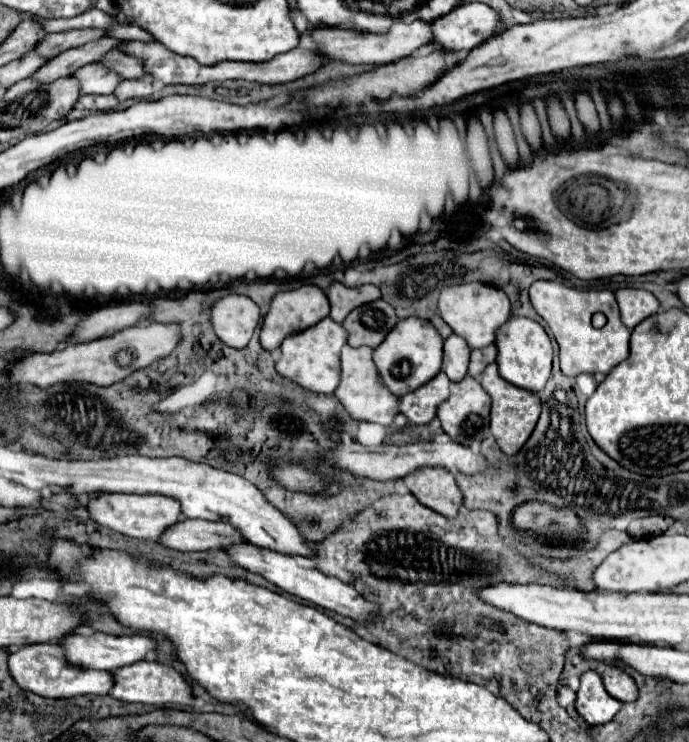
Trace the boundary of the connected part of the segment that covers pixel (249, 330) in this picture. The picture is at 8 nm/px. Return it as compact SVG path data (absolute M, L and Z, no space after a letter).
M242 294L224 296L212 310L212 324L218 338L232 348L244 348L250 342L258 320L260 308L252 298Z

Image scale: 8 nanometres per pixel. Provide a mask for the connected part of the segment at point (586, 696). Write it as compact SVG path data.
M588 670L580 676L576 710L590 726L610 722L620 708L622 704L606 692L602 678L596 670Z

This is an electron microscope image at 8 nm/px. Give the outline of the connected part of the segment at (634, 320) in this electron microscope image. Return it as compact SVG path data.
M620 288L616 290L616 300L620 306L622 322L632 330L638 322L658 312L660 302L652 292L646 290L632 290L632 288Z

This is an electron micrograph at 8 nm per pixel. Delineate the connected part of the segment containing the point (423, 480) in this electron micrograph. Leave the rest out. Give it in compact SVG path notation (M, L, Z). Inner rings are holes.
M416 470L404 482L416 500L434 512L446 518L454 518L460 512L464 496L448 470Z

